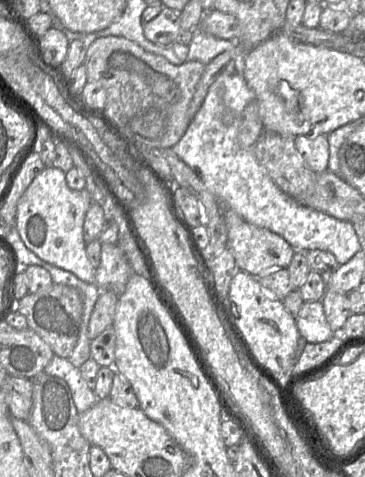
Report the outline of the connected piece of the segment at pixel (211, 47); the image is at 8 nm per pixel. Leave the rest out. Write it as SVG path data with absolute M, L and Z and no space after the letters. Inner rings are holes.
M199 26L195 29L189 46L186 61L199 61L207 65L219 54L231 50L236 41L220 39L204 32Z

